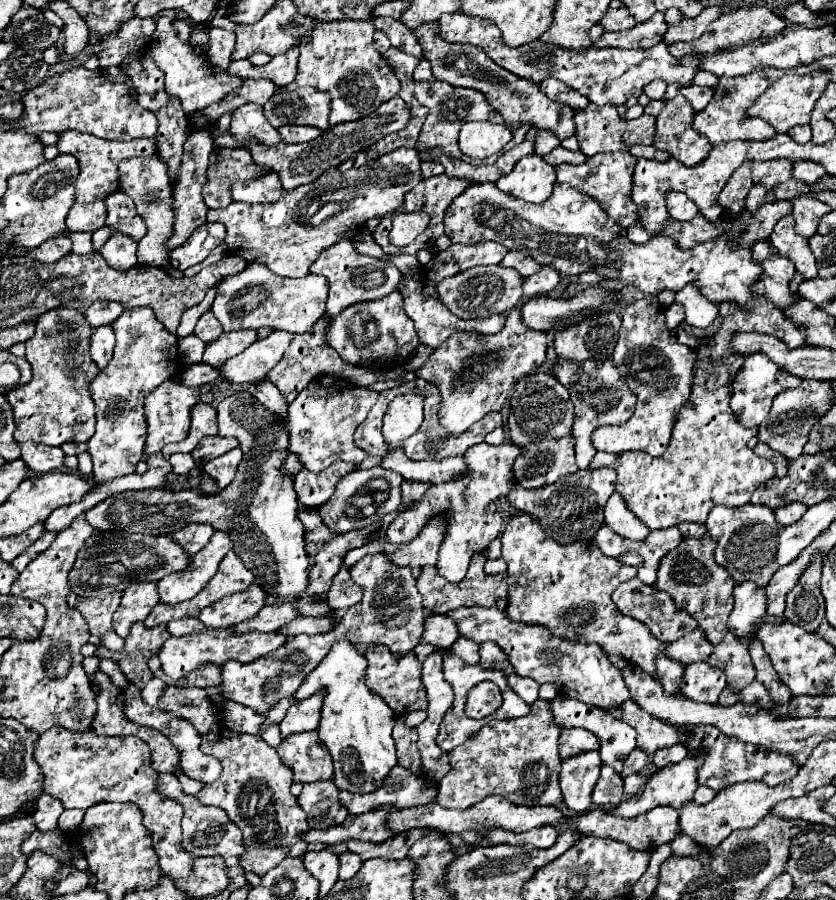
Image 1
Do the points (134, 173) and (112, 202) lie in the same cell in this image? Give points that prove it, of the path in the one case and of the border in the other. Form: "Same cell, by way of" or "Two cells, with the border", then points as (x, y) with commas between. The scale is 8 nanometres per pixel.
Two cells, with the border (119, 189), (132, 198), (137, 213), (141, 216), (141, 219), (144, 219), (147, 232), (140, 241), (137, 241)

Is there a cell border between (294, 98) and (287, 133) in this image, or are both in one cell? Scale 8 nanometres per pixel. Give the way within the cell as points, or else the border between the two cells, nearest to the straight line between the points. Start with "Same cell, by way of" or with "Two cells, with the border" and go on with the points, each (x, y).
Two cells, with the border (278, 129), (280, 129), (282, 126), (294, 123), (295, 125), (305, 127), (316, 127), (322, 131)

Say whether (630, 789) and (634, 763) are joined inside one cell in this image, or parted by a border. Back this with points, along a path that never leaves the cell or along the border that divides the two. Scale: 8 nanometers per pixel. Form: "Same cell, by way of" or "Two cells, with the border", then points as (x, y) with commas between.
Two cells, with the border (623, 779), (626, 776), (632, 774), (642, 773)

